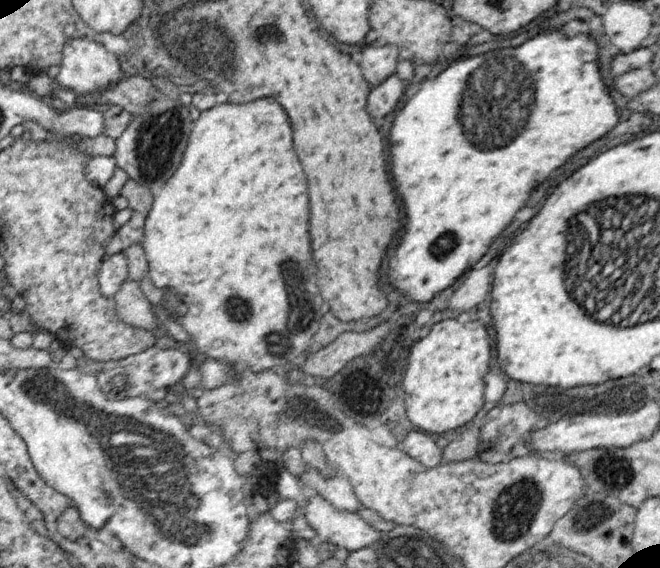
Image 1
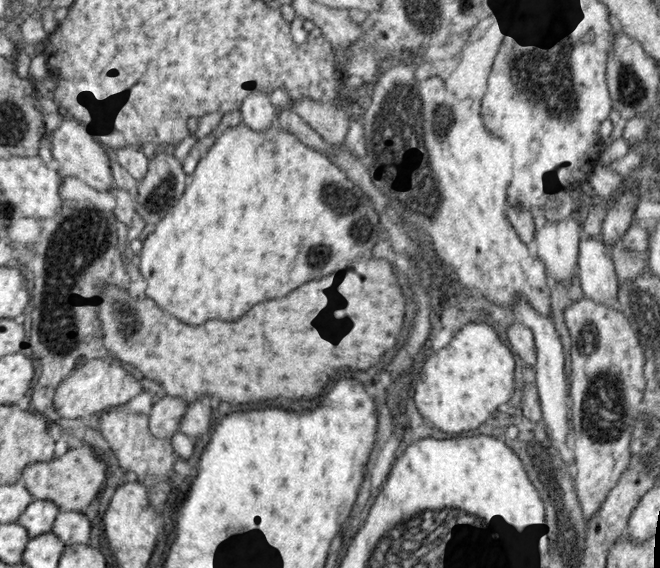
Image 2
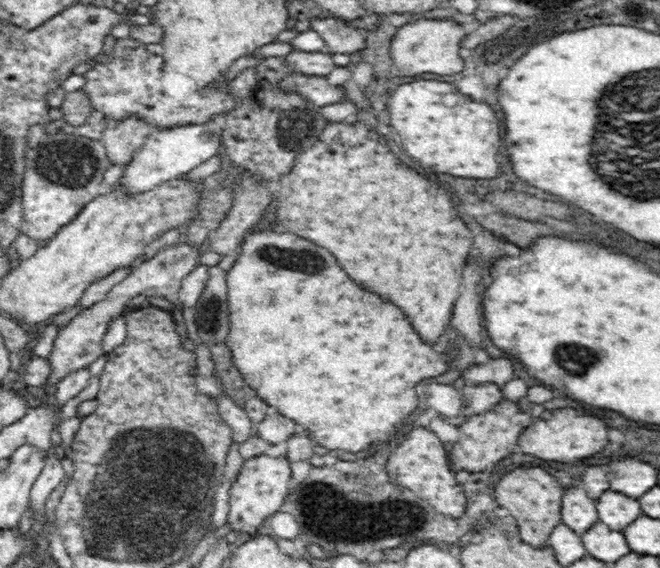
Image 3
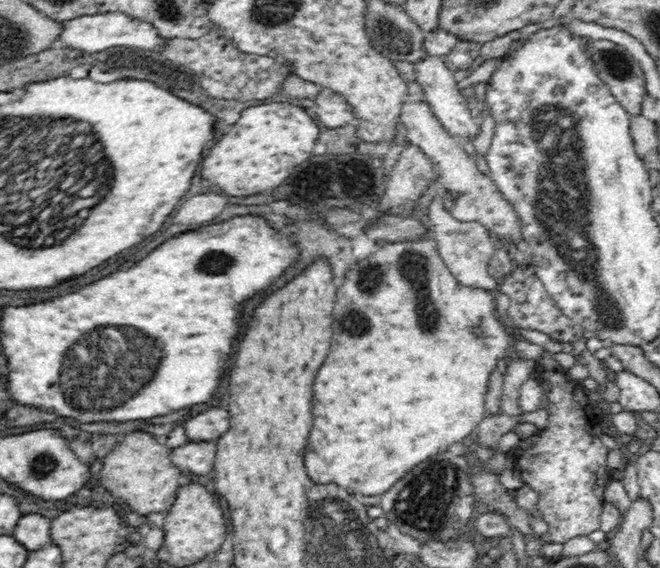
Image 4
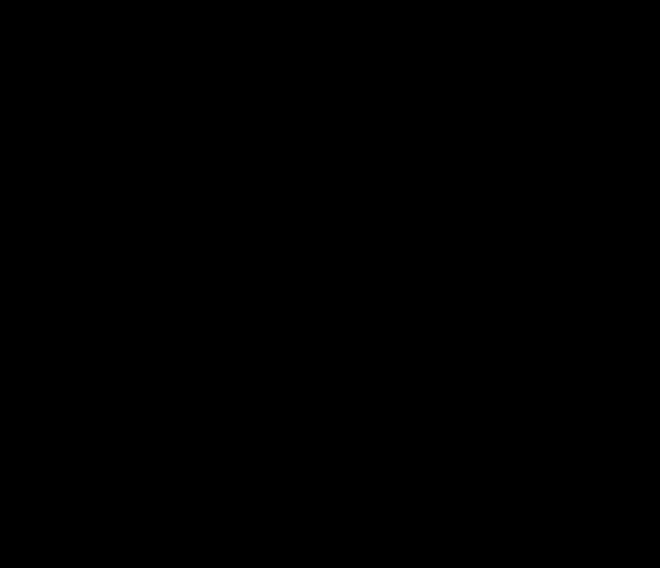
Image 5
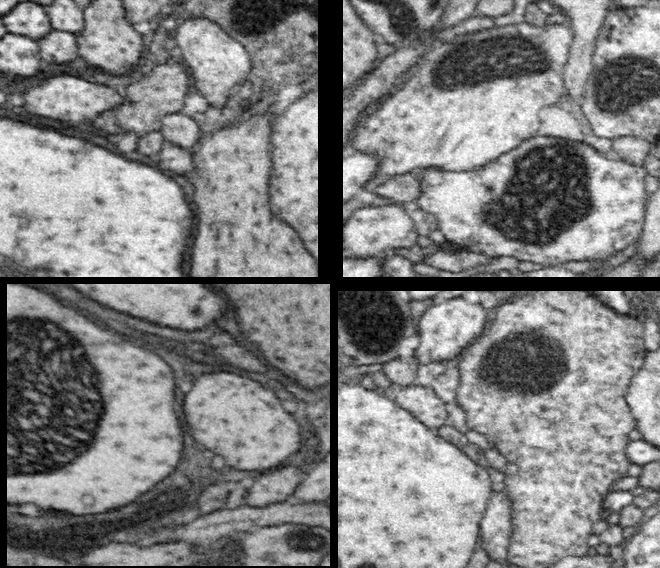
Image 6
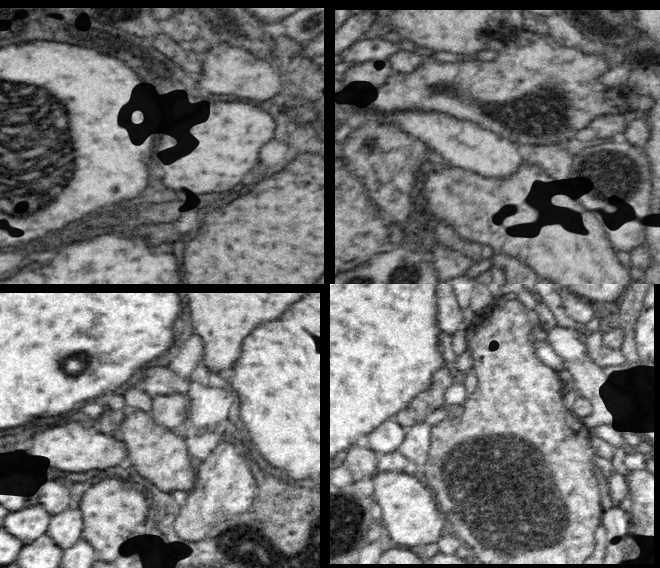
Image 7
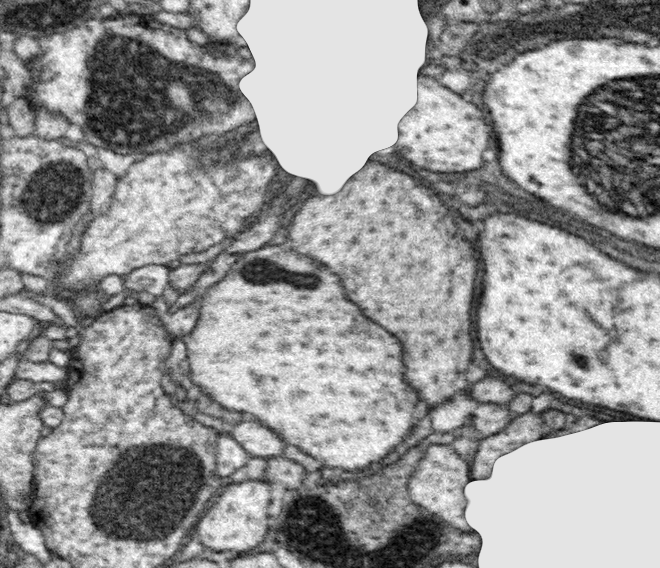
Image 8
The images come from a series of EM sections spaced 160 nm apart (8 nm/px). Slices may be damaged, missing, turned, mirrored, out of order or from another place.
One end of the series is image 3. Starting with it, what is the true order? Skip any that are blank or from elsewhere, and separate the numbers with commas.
3, 7, 8, 6, 2, 1, 4

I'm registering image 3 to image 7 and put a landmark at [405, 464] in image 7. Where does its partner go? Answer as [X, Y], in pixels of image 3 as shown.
[251, 464]

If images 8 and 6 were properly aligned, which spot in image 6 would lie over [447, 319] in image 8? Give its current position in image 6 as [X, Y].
[215, 236]

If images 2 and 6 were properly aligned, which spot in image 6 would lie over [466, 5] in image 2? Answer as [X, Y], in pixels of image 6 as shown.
[627, 111]

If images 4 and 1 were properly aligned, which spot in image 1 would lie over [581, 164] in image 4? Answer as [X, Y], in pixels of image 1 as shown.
[151, 504]

